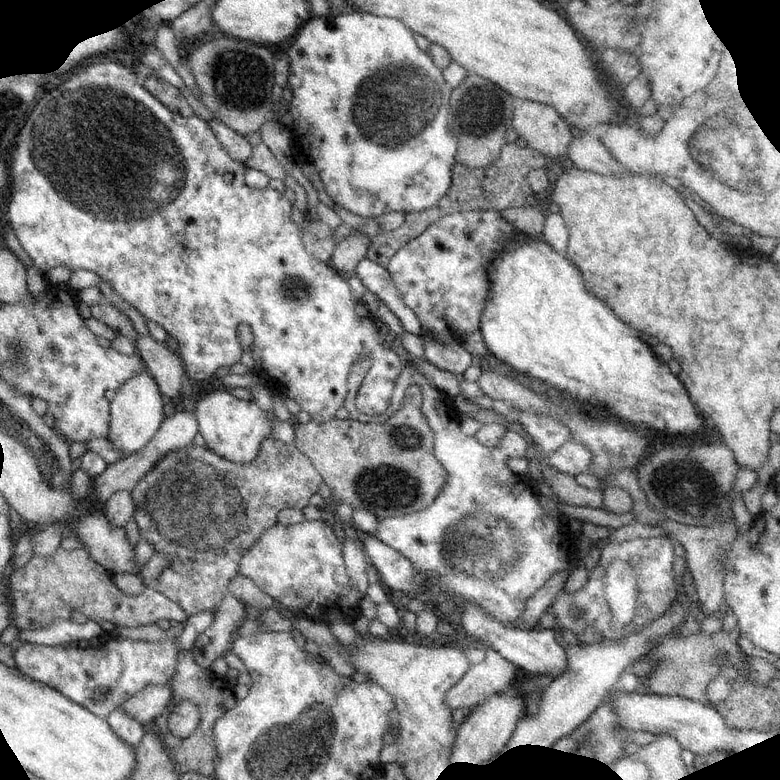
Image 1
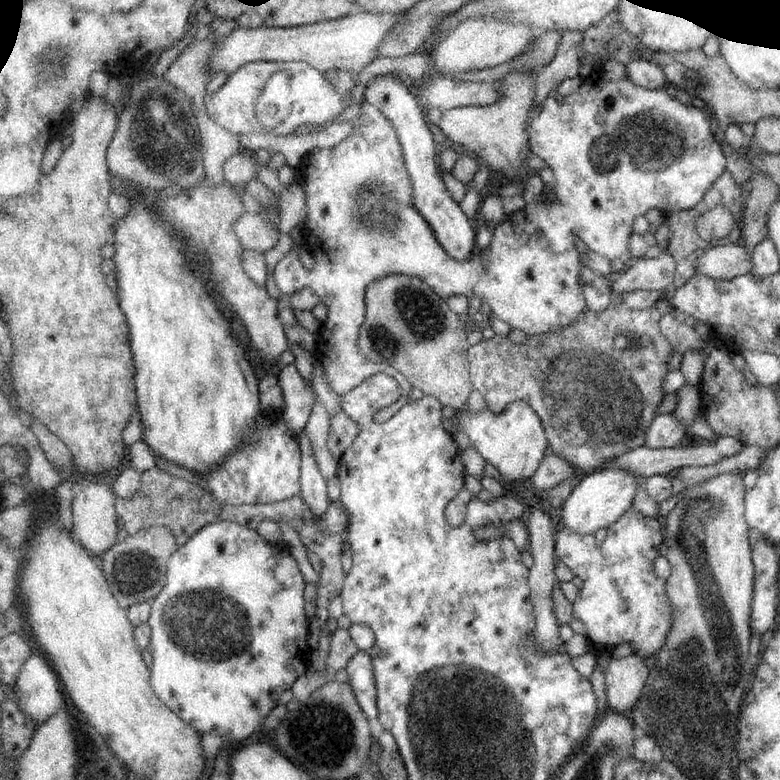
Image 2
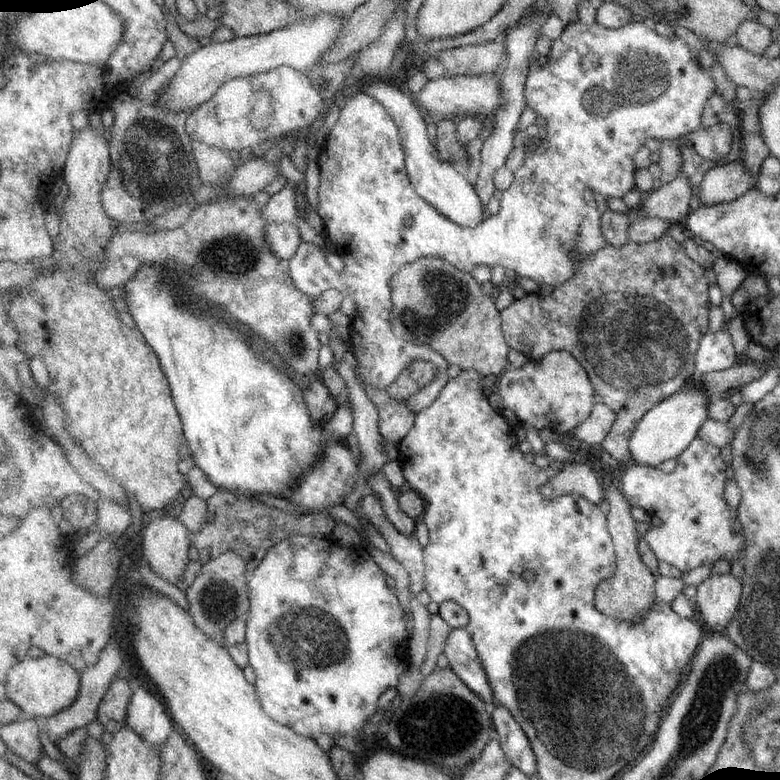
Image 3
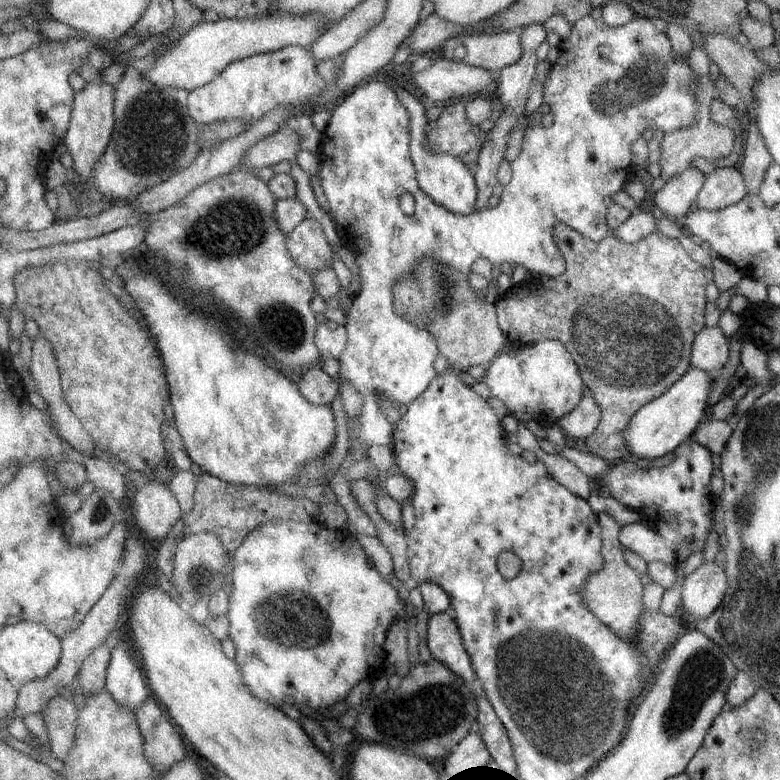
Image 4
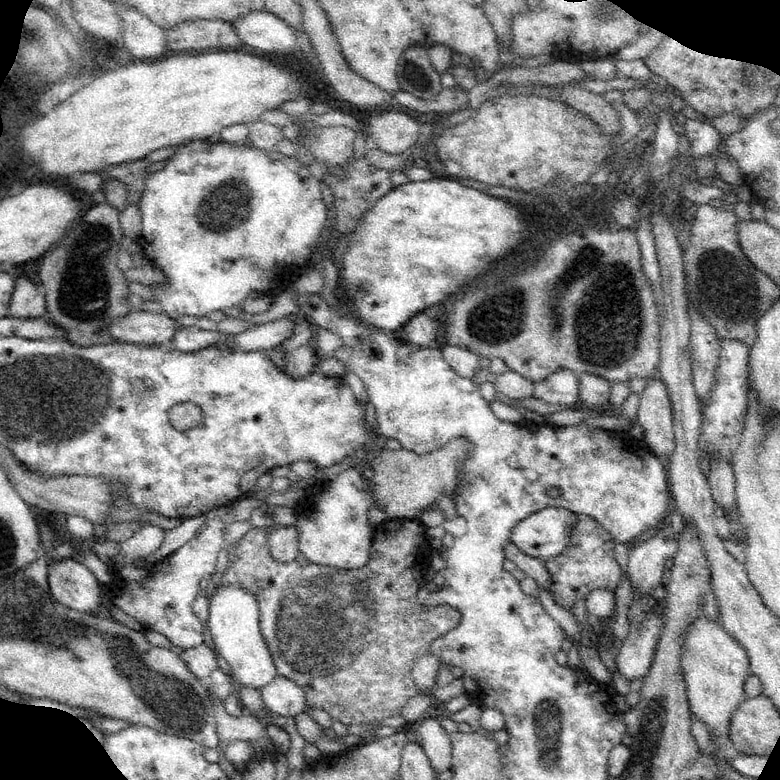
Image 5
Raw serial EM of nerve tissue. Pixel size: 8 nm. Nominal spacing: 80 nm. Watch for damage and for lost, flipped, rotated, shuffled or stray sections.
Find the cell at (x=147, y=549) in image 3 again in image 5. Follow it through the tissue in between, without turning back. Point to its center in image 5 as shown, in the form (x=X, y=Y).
(x=393, y=133)

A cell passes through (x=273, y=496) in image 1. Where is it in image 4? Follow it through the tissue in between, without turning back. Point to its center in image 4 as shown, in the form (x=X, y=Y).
(x=629, y=312)

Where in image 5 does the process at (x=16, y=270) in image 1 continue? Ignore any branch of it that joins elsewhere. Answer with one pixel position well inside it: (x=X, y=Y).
(x=71, y=584)

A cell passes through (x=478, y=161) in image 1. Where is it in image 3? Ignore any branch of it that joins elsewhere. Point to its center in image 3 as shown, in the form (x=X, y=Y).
(x=220, y=595)

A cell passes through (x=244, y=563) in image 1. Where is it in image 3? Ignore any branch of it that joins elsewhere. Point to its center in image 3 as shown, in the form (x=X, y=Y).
(x=604, y=91)

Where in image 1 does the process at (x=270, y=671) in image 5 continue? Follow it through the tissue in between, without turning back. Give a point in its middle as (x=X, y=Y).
(x=136, y=408)

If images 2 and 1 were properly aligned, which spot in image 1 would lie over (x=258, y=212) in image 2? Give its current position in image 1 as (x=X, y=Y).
(x=573, y=480)

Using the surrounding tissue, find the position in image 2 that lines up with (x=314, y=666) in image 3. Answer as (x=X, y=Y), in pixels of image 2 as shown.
(x=216, y=656)

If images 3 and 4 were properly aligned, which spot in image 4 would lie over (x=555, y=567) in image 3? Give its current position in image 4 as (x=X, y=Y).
(x=538, y=559)

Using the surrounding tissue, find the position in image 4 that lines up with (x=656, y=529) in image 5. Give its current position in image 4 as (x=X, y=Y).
(x=392, y=90)

